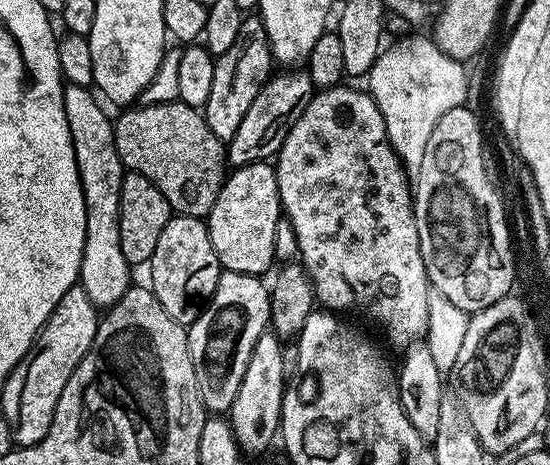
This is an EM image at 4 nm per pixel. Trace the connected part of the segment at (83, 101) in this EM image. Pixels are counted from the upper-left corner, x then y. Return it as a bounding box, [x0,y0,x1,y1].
[63,84,131,310]

